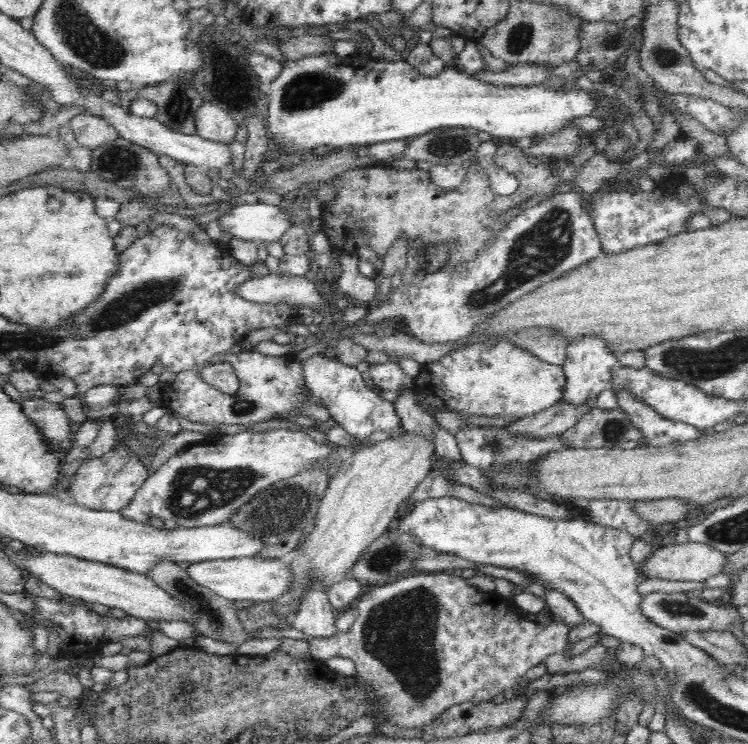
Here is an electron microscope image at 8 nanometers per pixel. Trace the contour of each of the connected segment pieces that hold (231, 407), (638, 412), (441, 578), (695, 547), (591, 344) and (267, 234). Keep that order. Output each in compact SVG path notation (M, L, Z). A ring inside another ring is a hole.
M245 350L238 354L225 353L224 363L234 367L235 373L240 381L238 392L233 395L222 393L220 390L202 381L198 372L188 370L180 372L172 382L162 384L162 406L172 409L178 415L196 423L205 425L220 424L255 424L260 421L272 420L276 416L282 416L284 420L290 420L295 414L291 414L294 408L300 408L302 404L309 402L307 396L303 395L306 390L306 381L302 379L302 363L293 360L291 356L265 356L258 350Z
M628 387L616 392L618 406L632 417L632 423L644 431L642 442L646 445L663 445L672 441L687 441L703 435L702 429L689 424L674 422L656 412L654 407L635 398Z
M418 572L392 584L368 587L364 595L352 606L357 610L356 620L344 631L336 631L327 637L310 636L293 626L278 630L278 626L261 626L251 637L294 638L308 642L309 653L315 660L328 660L344 656L354 662L357 674L372 684L372 694L377 700L375 715L386 723L403 728L422 728L430 724L442 711L452 705L490 701L500 694L510 694L526 677L526 672L544 662L552 653L570 652L580 656L592 646L601 644L607 634L598 632L578 642L568 638L569 626L562 620L554 620L550 626L541 626L522 615L511 612L514 603L496 592L480 591L466 583L465 579L449 572Z
M700 542L662 546L638 566L646 577L702 582L721 572L727 555Z
M601 334L580 335L568 344L567 358L562 366L567 374L567 392L562 402L581 405L582 403L594 403L596 398L606 389L612 388L611 378L617 365L617 358L611 346Z
M238 204L217 218L224 232L244 240L279 242L294 225L288 211L274 204Z

